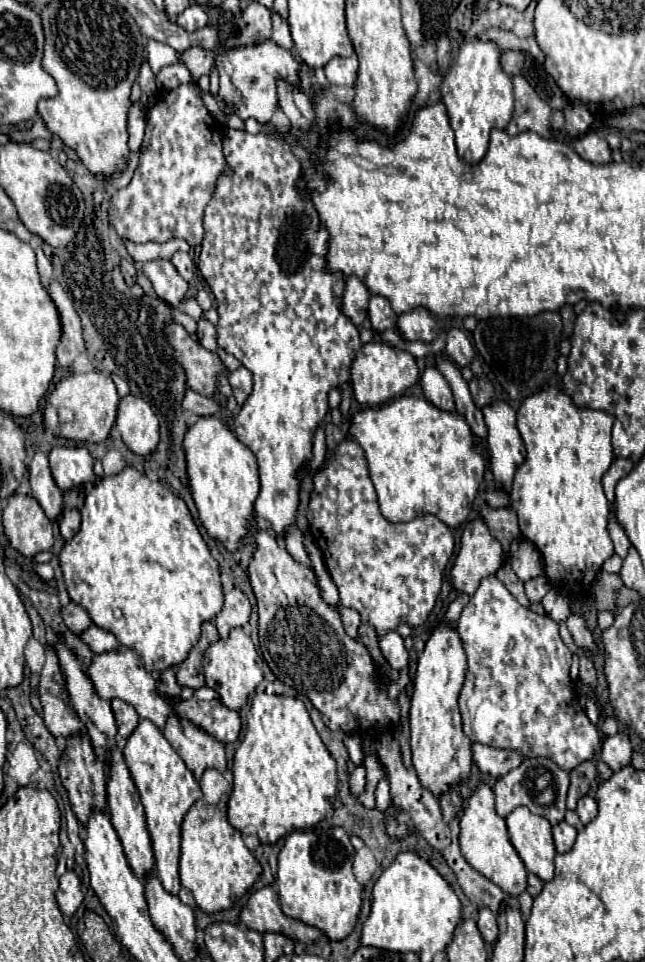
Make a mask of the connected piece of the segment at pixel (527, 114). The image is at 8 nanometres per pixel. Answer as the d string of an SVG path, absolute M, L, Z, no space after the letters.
M519 75L513 77L513 89L515 89L515 111L505 133L519 135L523 131L533 131L541 137L551 137L551 127L549 127L551 107Z

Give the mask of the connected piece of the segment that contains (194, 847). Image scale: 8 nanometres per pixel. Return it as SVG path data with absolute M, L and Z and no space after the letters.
M207 769L199 779L203 797L195 801L183 817L181 827L181 887L189 889L205 913L229 909L235 899L259 879L261 865L243 843L243 835L227 821L227 801L231 785L217 769Z

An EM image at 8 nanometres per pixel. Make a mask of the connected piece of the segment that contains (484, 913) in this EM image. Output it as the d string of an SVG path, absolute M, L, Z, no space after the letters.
M487 907L479 909L477 927L479 927L485 943L493 943L497 939L497 915L491 909L487 909Z

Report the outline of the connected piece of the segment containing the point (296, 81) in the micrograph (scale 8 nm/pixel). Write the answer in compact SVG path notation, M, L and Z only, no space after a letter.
M261 41L251 47L241 47L237 51L227 51L217 57L219 71L223 77L231 79L231 99L227 101L227 107L239 117L239 119L257 119L261 125L267 125L273 117L273 113L279 109L277 99L277 83L285 81L291 87L303 91L301 87L301 71L303 63L287 49L281 49L273 41Z

